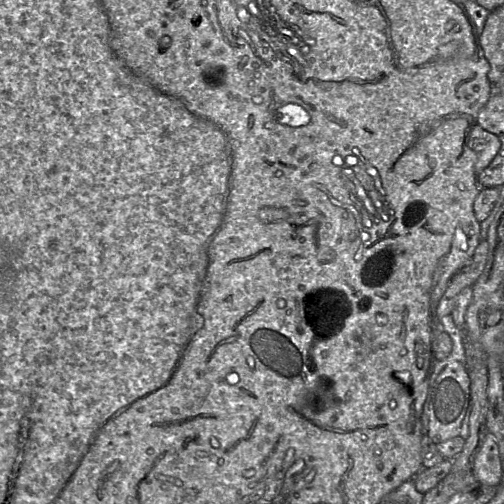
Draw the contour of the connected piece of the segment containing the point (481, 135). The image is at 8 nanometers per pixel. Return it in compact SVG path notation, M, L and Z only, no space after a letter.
M476 123L469 133L469 146L475 153L475 174L478 176L493 161L501 148L499 138Z

